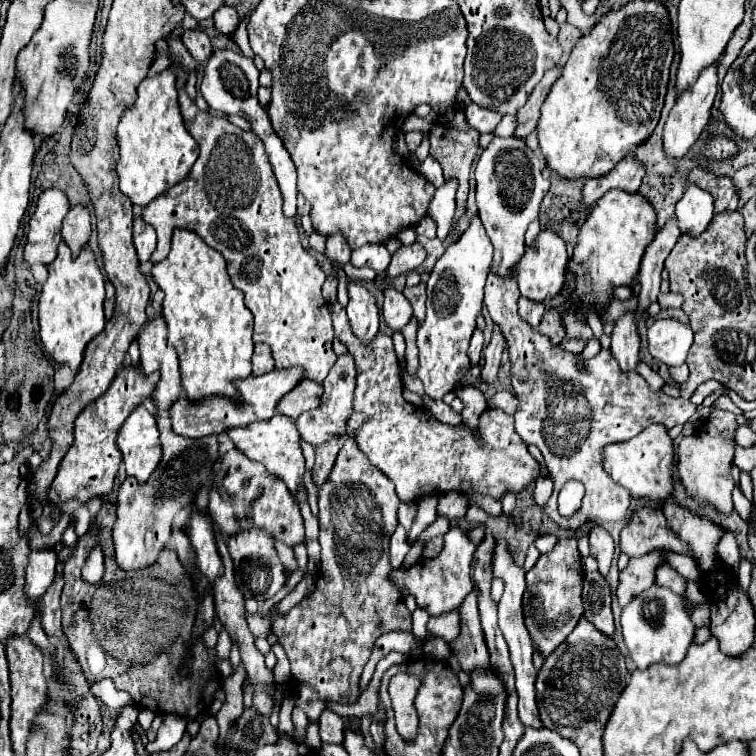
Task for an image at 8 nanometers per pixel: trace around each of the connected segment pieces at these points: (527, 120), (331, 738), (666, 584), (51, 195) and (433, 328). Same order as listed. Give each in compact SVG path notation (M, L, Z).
M559 66L547 70L543 80L537 84L537 88L533 88L527 104L517 112L517 120L519 120L519 126L515 130L517 138L525 138L525 136L529 136L535 130L537 120L539 120L539 108L541 108L543 100L547 98L549 90L551 90L551 86L553 86L553 82L557 78L559 78Z
M323 710L321 718L319 718L319 732L321 732L321 740L329 742L329 744L341 744L343 742L343 734L345 734L345 722L339 714L335 714L333 710Z
M661 564L657 568L655 582L659 586L663 586L663 588L669 588L675 594L683 594L685 592L685 580L683 580L683 576L677 570L673 570L669 564Z
M45 190L39 196L35 214L29 220L25 262L49 266L57 256L57 244L61 242L61 222L69 212L67 196L57 190Z
M475 214L471 218L469 228L459 236L459 240L455 240L453 244L447 246L445 254L437 260L435 268L429 274L427 280L427 316L423 326L417 330L417 348L419 348L419 372L417 378L423 382L427 396L431 398L443 398L447 392L451 392L455 388L455 382L459 382L469 370L471 370L471 362L467 356L467 348L469 348L469 340L471 334L475 332L475 320L483 310L483 288L485 288L485 280L491 268L491 260L493 260L493 244L481 224L481 218Z

